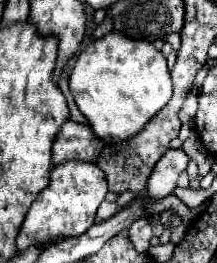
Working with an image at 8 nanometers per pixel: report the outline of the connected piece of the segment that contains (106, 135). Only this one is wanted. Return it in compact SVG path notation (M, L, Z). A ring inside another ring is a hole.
M111 31L105 37L91 41L79 53L69 77L69 89L79 111L87 117L95 137L99 137L105 143L117 143L139 133L153 119L153 115L157 115L167 105L167 101L171 99L171 77L165 57L153 47L153 43L135 41Z

